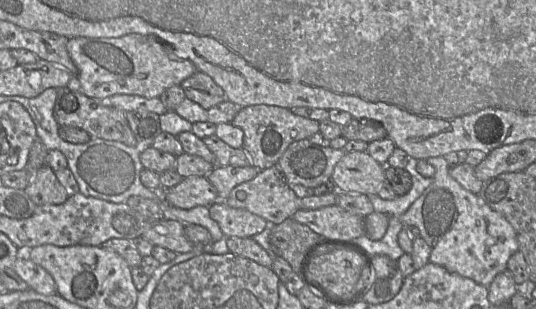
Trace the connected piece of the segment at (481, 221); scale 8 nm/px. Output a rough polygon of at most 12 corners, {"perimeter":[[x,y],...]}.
{"perimeter":[[425,160],[433,181],[401,216],[430,262],[488,287],[515,230]]}

